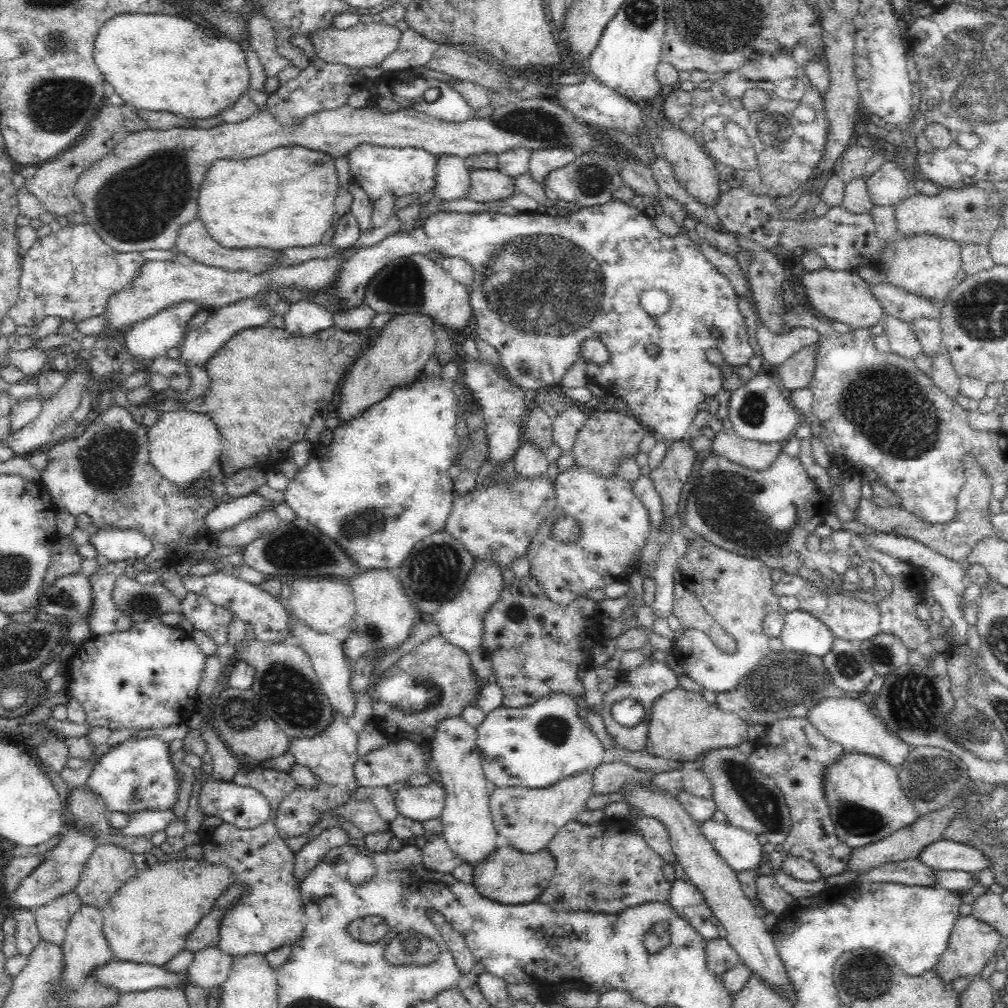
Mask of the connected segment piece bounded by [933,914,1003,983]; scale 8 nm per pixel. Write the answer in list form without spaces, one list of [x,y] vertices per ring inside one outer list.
[[[960,915],[954,922],[954,928],[952,928],[952,932],[948,936],[946,950],[942,952],[933,968],[936,969],[944,982],[950,983],[958,976],[970,978],[970,976],[981,972],[988,959],[994,954],[994,950],[998,948],[1002,937],[993,926],[974,918],[974,915]]]

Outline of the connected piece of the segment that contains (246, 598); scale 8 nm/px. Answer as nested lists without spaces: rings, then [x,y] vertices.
[[[170,566],[170,569],[177,577],[178,586],[184,588],[189,595],[194,593],[204,596],[209,602],[220,606],[223,610],[232,611],[233,616],[238,616],[238,619],[245,624],[251,624],[258,641],[264,641],[264,643],[292,642],[291,634],[287,632],[285,606],[279,596],[271,596],[268,592],[261,590],[259,586],[234,578],[228,573],[220,574],[216,571],[208,576],[193,576],[190,573],[180,576],[174,572],[173,566]]]

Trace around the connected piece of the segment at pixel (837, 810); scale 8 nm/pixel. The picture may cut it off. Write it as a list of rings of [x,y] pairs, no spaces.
[[[845,752],[834,762],[824,766],[822,793],[830,811],[830,819],[834,823],[834,831],[838,839],[849,848],[854,849],[871,843],[882,841],[895,830],[910,826],[917,819],[916,809],[898,782],[896,768],[877,756],[861,752]]]

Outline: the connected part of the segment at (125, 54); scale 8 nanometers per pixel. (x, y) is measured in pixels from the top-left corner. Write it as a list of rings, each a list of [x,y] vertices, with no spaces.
[[[120,12],[102,24],[95,36],[93,60],[106,82],[114,87],[124,104],[131,108],[167,111],[180,117],[210,118],[222,110],[230,109],[238,97],[245,95],[250,85],[250,72],[246,55],[236,43],[208,31],[206,27],[186,16],[162,12],[156,14],[132,14]]]

